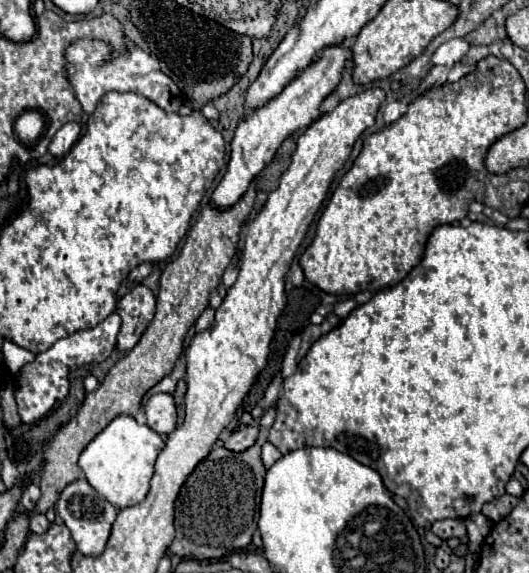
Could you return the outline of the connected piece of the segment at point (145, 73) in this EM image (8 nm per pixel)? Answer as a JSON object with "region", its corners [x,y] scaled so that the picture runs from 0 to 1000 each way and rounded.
{"region":[[[183,68],[146,72],[127,89],[127,106],[130,106],[127,127],[130,127],[134,148],[142,155],[142,169],[149,173],[149,180],[164,201],[172,201],[180,194],[183,176],[202,159],[225,159],[225,162],[248,159],[248,162],[278,169],[282,176],[289,176],[293,183],[301,183],[312,194],[338,194],[338,187],[346,180],[342,155],[335,152],[335,145],[323,134],[316,134],[304,124],[297,101],[289,101],[255,79],[240,79],[240,89],[233,96],[221,96],[217,103],[210,103],[206,92],[210,92],[210,82]]]}

